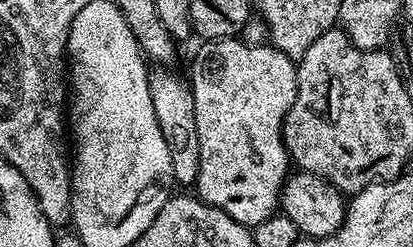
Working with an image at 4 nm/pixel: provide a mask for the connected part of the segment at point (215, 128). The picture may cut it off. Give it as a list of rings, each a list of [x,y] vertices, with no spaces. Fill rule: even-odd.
[[[231,37],[203,42],[203,47],[195,53],[190,63],[188,82],[194,94],[196,137],[200,145],[197,198],[228,213],[232,221],[253,229],[258,223],[272,218],[279,210],[282,186],[292,171],[292,160],[282,140],[282,126],[286,114],[296,101],[298,68],[295,60],[289,59],[272,45],[257,47],[254,43],[241,43],[240,40]]]

